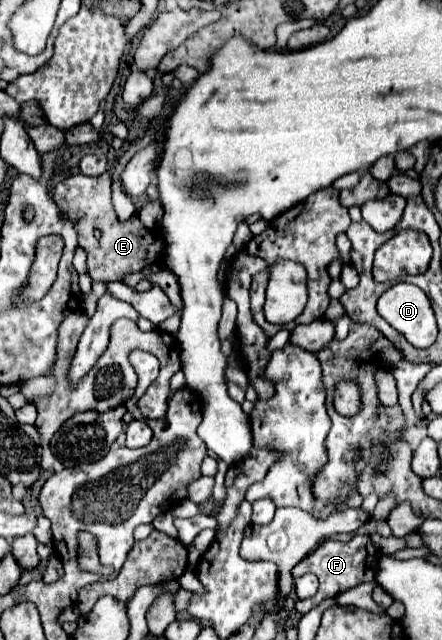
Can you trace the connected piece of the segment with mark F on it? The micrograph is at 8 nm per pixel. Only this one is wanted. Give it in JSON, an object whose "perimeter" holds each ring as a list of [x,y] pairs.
{"perimeter":[[[357,534],[355,538],[347,543],[327,540],[314,549],[314,553],[310,553],[306,559],[302,559],[292,575],[294,577],[300,577],[304,573],[314,573],[320,581],[320,587],[318,587],[318,593],[312,597],[312,599],[304,599],[304,601],[298,601],[296,603],[296,611],[298,613],[308,613],[312,607],[316,607],[322,599],[326,597],[336,597],[344,591],[348,591],[350,587],[358,585],[358,583],[364,583],[364,581],[372,581],[374,575],[376,575],[376,567],[378,567],[378,557],[380,553],[372,547],[366,547],[369,542],[369,537]]]}

